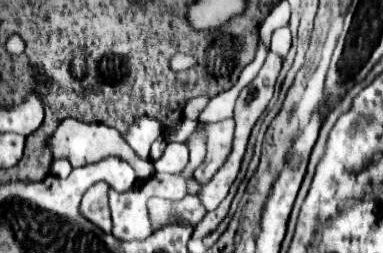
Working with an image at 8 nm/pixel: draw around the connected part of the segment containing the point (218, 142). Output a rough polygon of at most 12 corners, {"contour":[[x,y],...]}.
{"contour":[[234,121],[208,123],[206,157],[194,171],[200,183],[212,179],[232,149]]}

